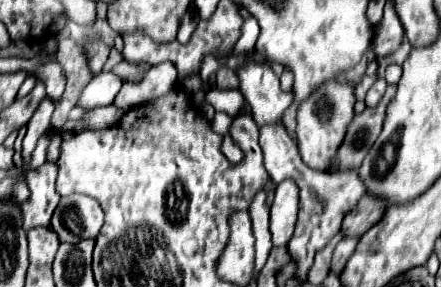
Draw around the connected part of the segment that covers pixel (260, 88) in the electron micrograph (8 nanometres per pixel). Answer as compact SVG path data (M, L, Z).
M249 53L249 61L239 69L241 93L251 107L257 127L283 123L287 107L293 103L293 91L285 93L279 87L279 77L269 65L259 65Z

